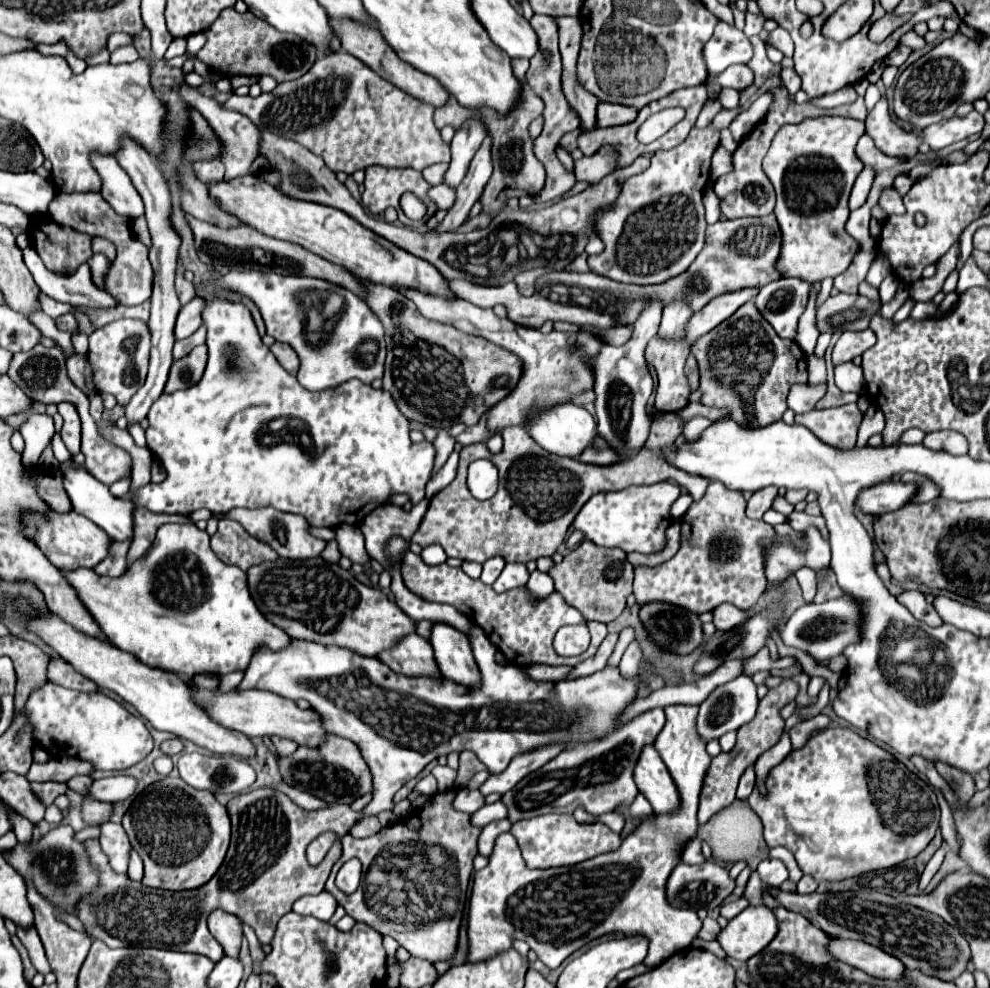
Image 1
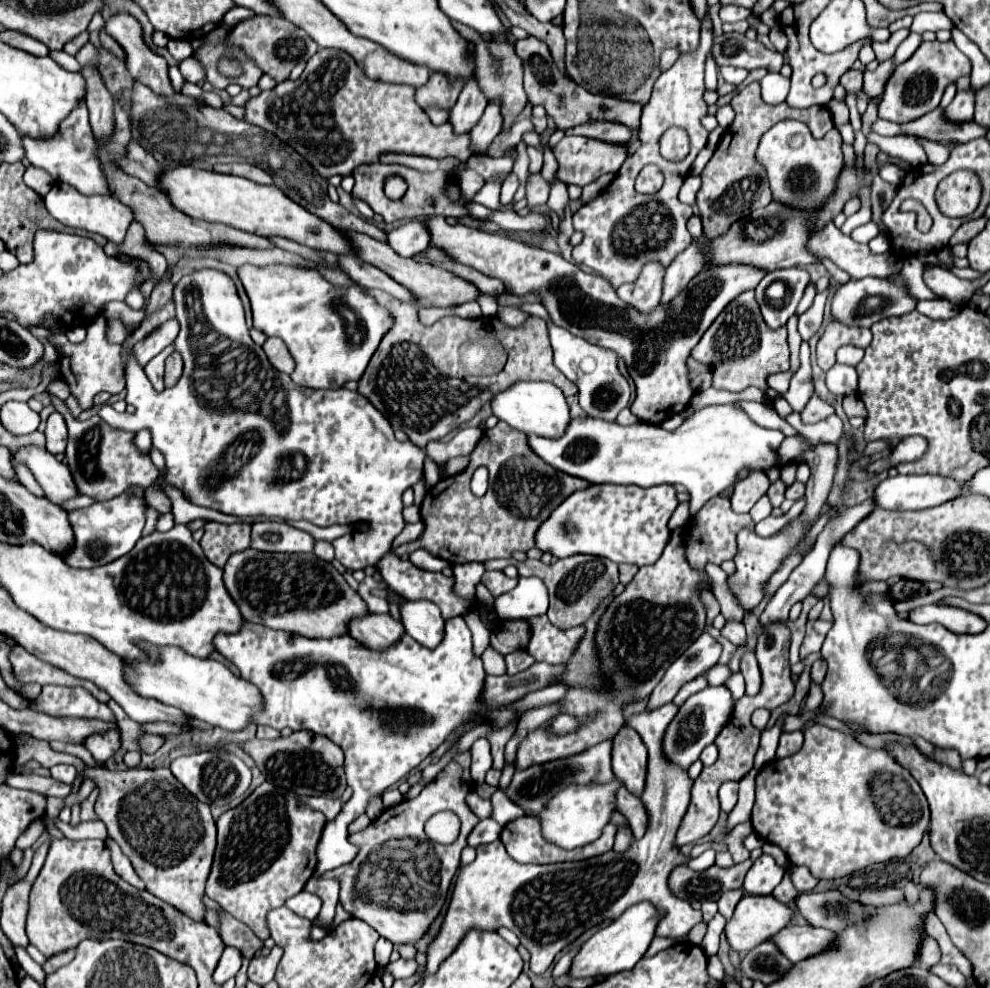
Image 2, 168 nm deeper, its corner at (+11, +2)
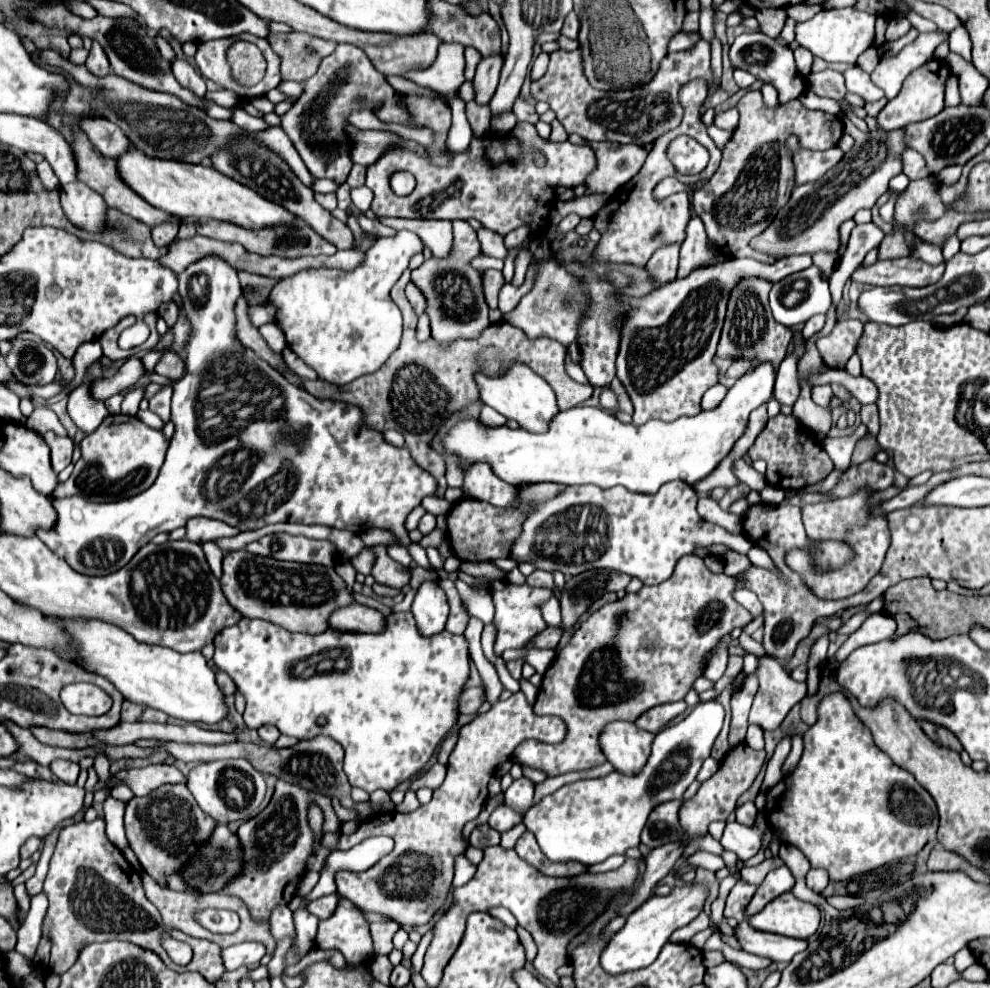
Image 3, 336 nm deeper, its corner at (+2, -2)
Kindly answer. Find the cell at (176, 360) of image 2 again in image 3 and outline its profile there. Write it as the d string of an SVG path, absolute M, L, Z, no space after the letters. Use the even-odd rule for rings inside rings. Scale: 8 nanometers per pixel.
M167 353L167 355L157 363L155 373L157 373L157 375L163 375L163 377L167 377L167 379L171 379L171 381L177 381L177 379L181 379L183 373L185 373L185 363L183 363L183 359L181 359L177 353Z

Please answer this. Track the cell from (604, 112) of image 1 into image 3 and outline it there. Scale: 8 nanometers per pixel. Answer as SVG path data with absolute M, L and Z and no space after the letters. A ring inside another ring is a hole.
M587 141L597 155L597 169L589 175L587 193L613 195L631 181L645 163L647 149L641 145L621 145L611 141Z

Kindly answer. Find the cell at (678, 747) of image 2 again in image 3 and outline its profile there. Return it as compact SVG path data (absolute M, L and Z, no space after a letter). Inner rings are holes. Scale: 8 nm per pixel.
M699 703L683 721L655 735L651 757L645 771L637 773L637 777L613 771L601 779L569 783L533 805L529 813L525 813L523 823L537 837L541 851L551 861L573 859L585 865L595 865L611 855L623 855L629 847L639 845L641 829L655 805L683 799L685 789L697 779L703 761L711 755L723 719L725 709L721 703Z

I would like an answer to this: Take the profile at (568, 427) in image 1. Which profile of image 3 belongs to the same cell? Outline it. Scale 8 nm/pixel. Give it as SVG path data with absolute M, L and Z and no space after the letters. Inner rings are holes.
M513 365L501 377L485 377L485 375L477 373L477 385L481 389L481 401L485 405L493 407L495 411L505 415L507 419L515 419L527 431L545 433L549 429L551 419L559 413L557 395L549 387L549 383L525 365Z

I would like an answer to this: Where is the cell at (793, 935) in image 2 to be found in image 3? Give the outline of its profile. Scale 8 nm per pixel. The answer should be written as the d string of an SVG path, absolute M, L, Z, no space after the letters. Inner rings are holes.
M747 921L737 925L735 935L741 941L743 951L755 953L759 957L767 957L773 963L779 963L779 961L789 963L797 953L805 951L809 945L807 939L795 939L795 937L785 937L785 935L775 935L775 933L761 933L749 927Z

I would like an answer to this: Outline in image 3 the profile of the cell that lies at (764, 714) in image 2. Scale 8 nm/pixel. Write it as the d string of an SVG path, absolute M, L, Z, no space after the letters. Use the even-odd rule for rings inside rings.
M749 725L745 741L747 741L747 745L751 745L753 749L761 749L761 747L765 745L765 739L763 739L763 729L761 729L759 725Z

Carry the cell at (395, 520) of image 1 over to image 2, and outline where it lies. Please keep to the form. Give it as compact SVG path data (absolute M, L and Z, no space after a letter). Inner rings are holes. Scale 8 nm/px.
M418 521L418 523L414 523L414 525L406 525L406 527L402 529L402 533L394 539L392 549L394 549L394 547L398 547L398 545L402 545L402 543L416 541L416 537L420 537L420 533L422 533L422 531L424 531L424 523L422 523L422 521Z

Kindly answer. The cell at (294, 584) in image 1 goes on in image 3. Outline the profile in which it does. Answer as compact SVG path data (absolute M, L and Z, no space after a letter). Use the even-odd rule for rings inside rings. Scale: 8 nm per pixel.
M245 549L225 553L221 587L229 603L247 619L263 619L291 631L305 631L311 635L331 629L329 617L339 607L355 603L353 591L335 573L333 567L279 561L271 557L253 555Z

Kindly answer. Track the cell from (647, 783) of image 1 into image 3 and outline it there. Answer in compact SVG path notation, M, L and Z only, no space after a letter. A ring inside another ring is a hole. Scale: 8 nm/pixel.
M615 721L601 733L601 749L619 773L637 775L649 759L653 739L653 733L637 729L635 723Z

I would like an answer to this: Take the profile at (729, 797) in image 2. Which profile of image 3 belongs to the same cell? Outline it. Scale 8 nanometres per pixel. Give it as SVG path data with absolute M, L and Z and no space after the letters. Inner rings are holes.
M747 801L735 809L735 817L743 825L751 825L755 821L755 815L757 815L757 807L753 801Z

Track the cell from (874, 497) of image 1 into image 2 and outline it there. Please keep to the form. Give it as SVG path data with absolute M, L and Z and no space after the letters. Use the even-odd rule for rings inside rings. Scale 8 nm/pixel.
M896 475L876 487L874 501L884 509L918 511L964 495L964 483L936 475Z

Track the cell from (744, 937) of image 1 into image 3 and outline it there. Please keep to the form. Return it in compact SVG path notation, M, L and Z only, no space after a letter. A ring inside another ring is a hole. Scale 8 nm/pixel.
M783 893L747 921L759 931L807 939L817 931L819 917L819 909L813 903L805 903L793 893Z

